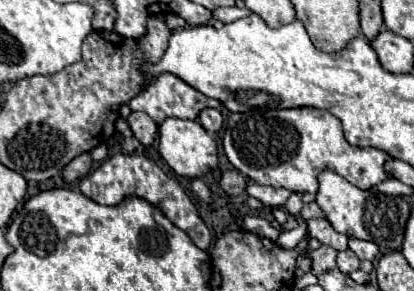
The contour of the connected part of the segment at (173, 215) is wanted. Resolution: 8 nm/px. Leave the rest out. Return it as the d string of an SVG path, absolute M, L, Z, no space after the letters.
M115 154L111 158L107 158L105 162L101 162L101 166L97 170L93 170L91 174L87 174L81 184L79 184L81 192L85 196L89 196L91 200L95 200L97 204L119 204L123 198L137 194L139 198L151 202L153 206L157 206L175 226L179 226L181 230L189 232L191 240L207 250L209 242L211 242L211 234L207 230L207 226L203 224L203 220L199 218L195 206L191 204L189 196L183 192L183 188L179 186L177 180L169 178L151 158L145 156L135 156L135 154Z

